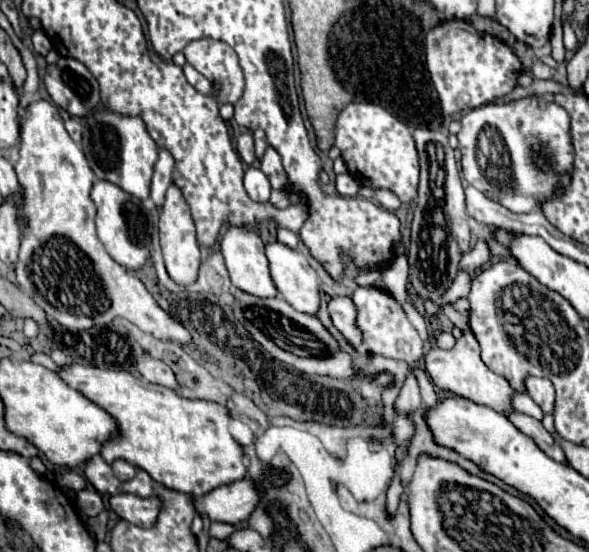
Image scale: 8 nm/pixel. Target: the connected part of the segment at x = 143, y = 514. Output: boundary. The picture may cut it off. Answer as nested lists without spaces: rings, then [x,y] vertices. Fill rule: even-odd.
[[[119,493],[119,495],[111,495],[109,507],[121,519],[125,519],[133,525],[139,525],[139,527],[155,525],[157,515],[159,515],[159,499],[155,499],[155,497],[143,499],[143,497],[135,497],[129,493]]]

